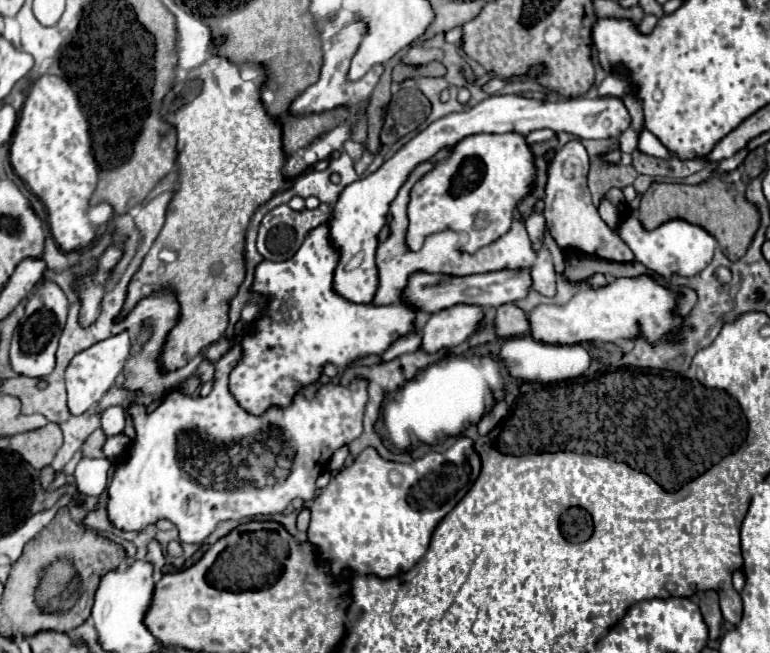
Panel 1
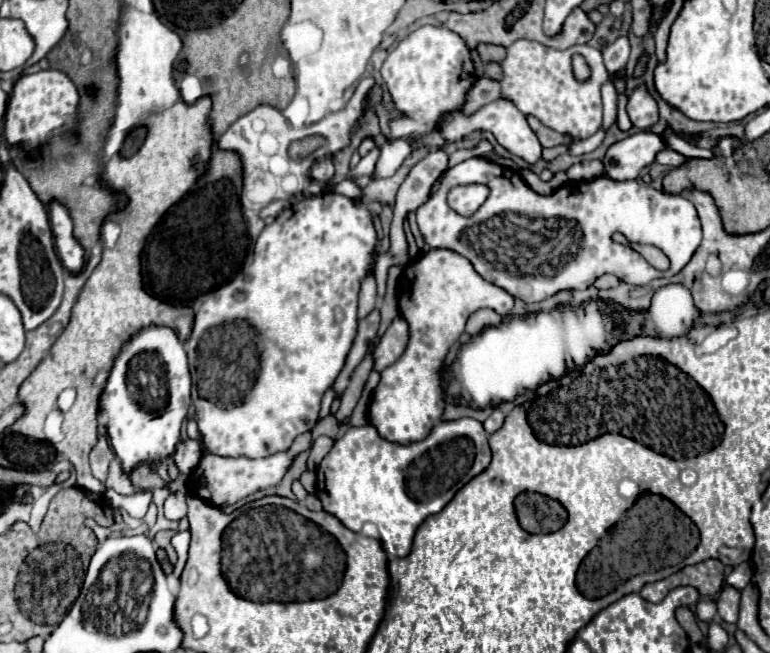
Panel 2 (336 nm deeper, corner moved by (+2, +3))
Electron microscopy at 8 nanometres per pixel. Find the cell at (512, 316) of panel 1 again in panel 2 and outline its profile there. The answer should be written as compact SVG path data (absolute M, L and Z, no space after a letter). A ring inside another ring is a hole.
M479 309L479 311L475 311L475 313L469 317L465 331L467 331L469 335L477 335L481 329L485 329L485 327L489 327L489 325L499 325L501 321L503 321L503 317L497 315L493 309Z

